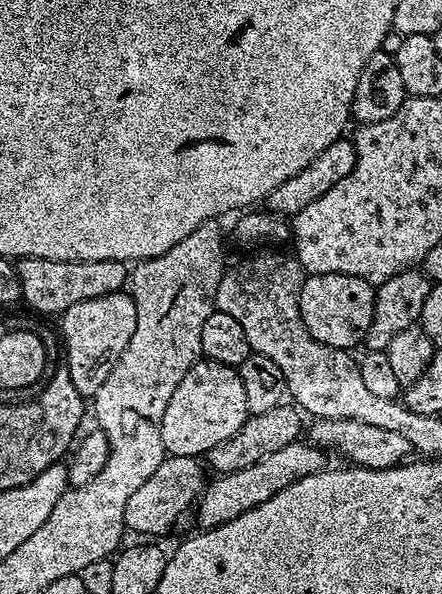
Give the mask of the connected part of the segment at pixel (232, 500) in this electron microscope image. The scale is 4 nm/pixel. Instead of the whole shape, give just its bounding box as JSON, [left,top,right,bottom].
[197,439,326,530]

